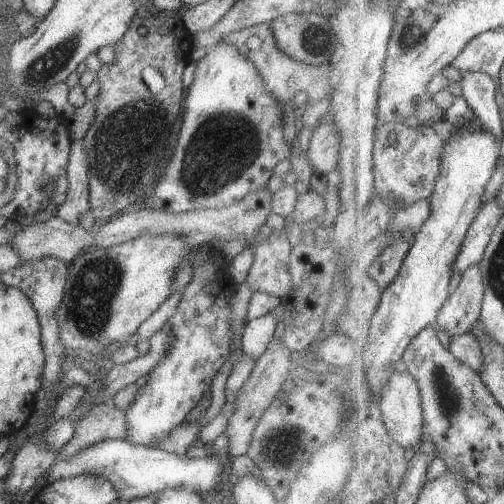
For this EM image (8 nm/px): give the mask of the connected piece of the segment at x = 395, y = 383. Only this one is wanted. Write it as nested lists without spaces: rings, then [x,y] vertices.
[[[395,371],[382,388],[381,412],[389,434],[402,446],[409,448],[420,438],[423,442],[424,408],[418,380],[408,371]]]

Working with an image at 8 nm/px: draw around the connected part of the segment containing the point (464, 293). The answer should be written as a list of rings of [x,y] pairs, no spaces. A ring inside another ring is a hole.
[[[481,262],[464,270],[459,286],[439,311],[435,323],[449,336],[469,333],[480,320],[486,293],[483,277]]]

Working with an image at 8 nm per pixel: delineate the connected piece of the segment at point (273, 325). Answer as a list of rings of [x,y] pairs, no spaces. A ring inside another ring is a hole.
[[[269,313],[247,320],[240,334],[242,354],[249,356],[251,360],[259,358],[265,352],[269,341],[278,335],[280,327],[281,320]]]

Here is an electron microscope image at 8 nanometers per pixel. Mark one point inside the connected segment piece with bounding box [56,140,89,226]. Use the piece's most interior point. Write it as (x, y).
(75, 204)

